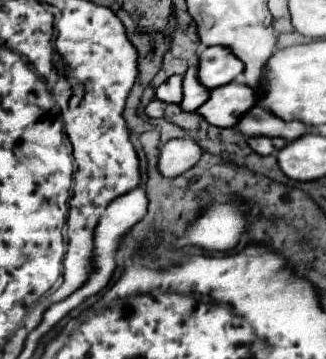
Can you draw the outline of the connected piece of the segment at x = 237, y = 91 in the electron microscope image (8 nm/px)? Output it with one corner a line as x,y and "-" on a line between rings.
230,82
226,86
214,88
210,92
210,100
204,102
196,112
204,116
210,124
220,128
234,128
238,118
246,114
246,110
254,108
258,102
258,94
246,84

